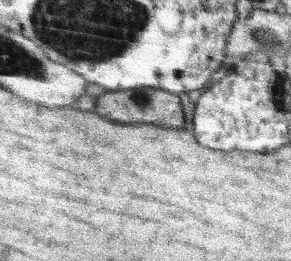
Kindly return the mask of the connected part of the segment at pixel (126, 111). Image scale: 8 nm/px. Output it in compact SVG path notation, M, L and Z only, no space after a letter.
M152 87L108 91L96 99L95 112L119 123L146 123L164 128L184 129L184 112L178 95Z

